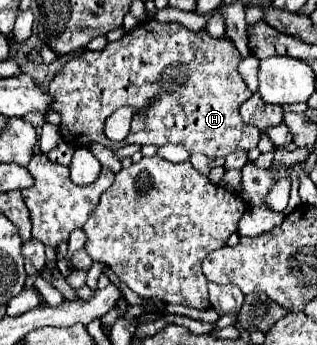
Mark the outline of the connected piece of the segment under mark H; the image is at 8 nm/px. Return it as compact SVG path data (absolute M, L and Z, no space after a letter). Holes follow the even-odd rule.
M144 20L134 30L126 32L122 40L110 42L102 52L80 52L68 60L62 70L52 78L48 94L54 98L54 110L60 114L60 134L62 140L74 148L88 146L90 142L104 144L110 150L118 150L128 144L180 144L190 154L200 152L208 158L226 158L234 150L252 150L256 148L262 132L254 126L242 122L238 108L246 102L252 92L238 74L240 52L234 44L224 38L210 38L206 32L192 32L182 24ZM120 106L134 106L132 128L126 140L112 142L104 134L106 118Z

